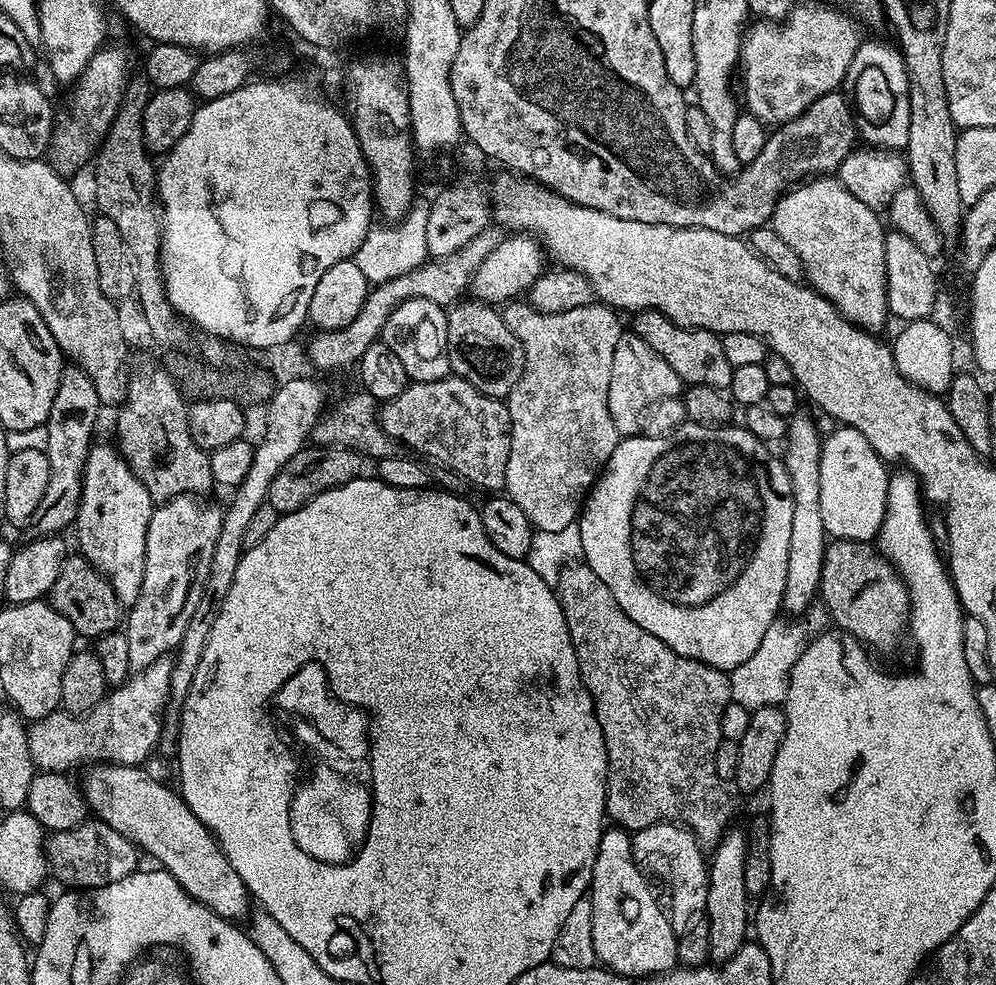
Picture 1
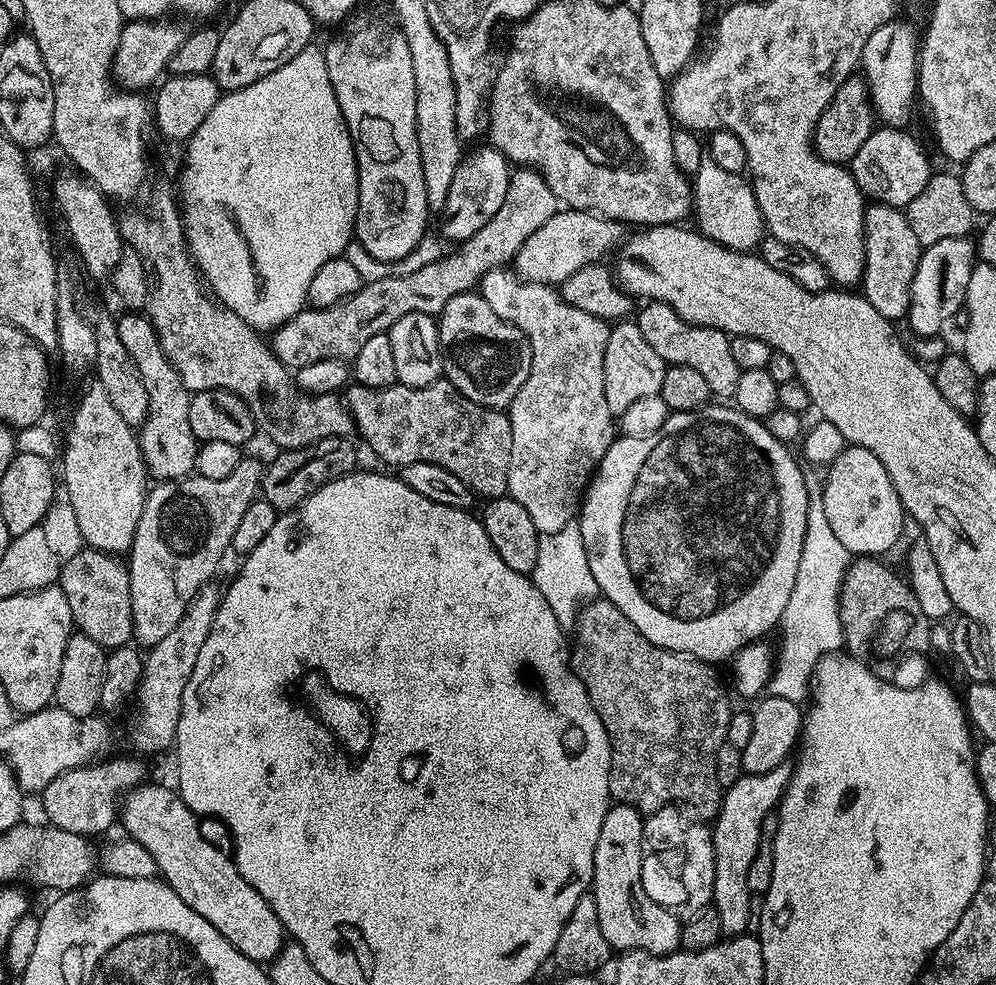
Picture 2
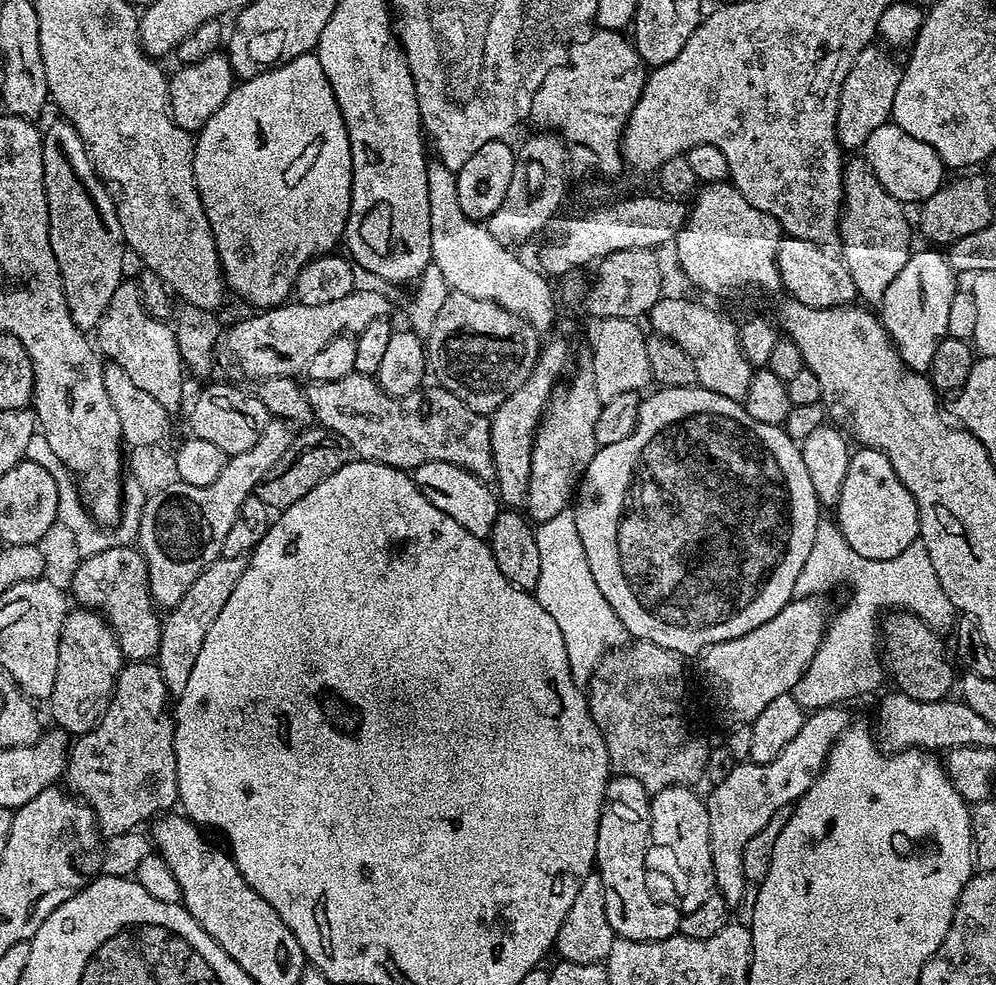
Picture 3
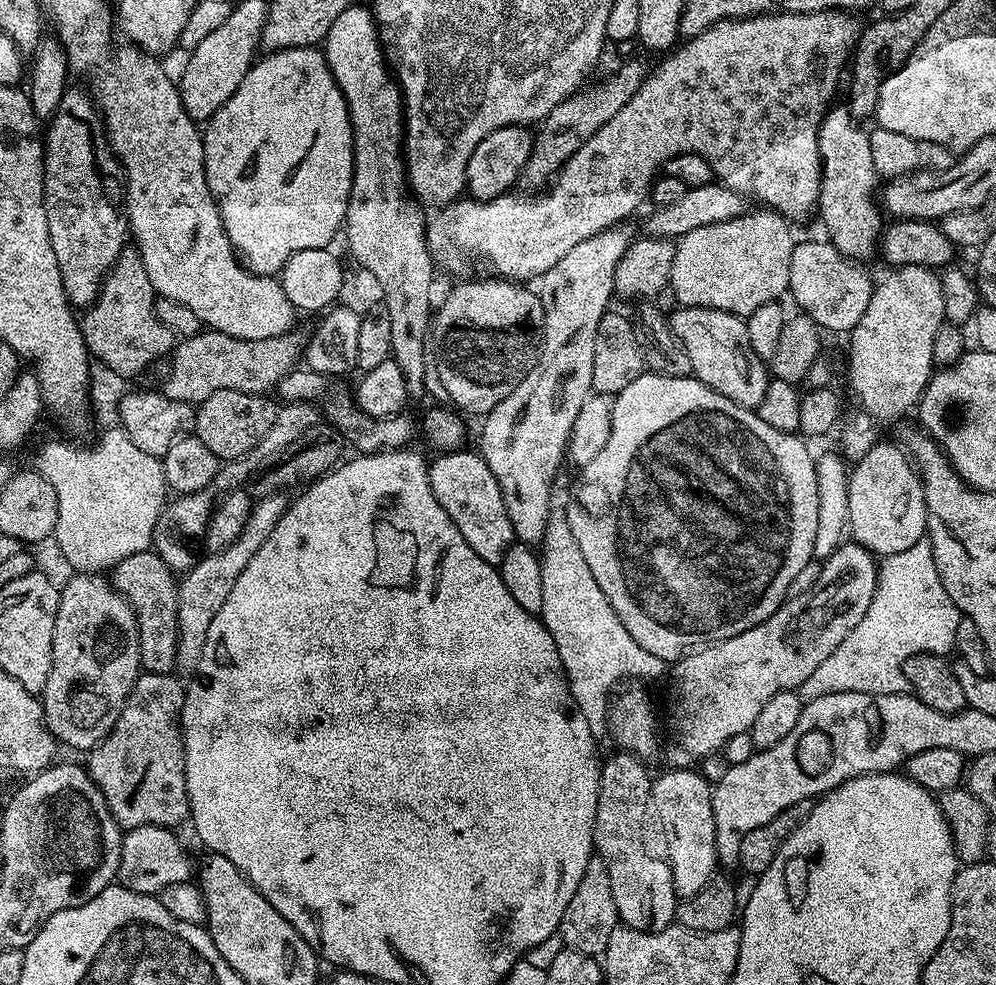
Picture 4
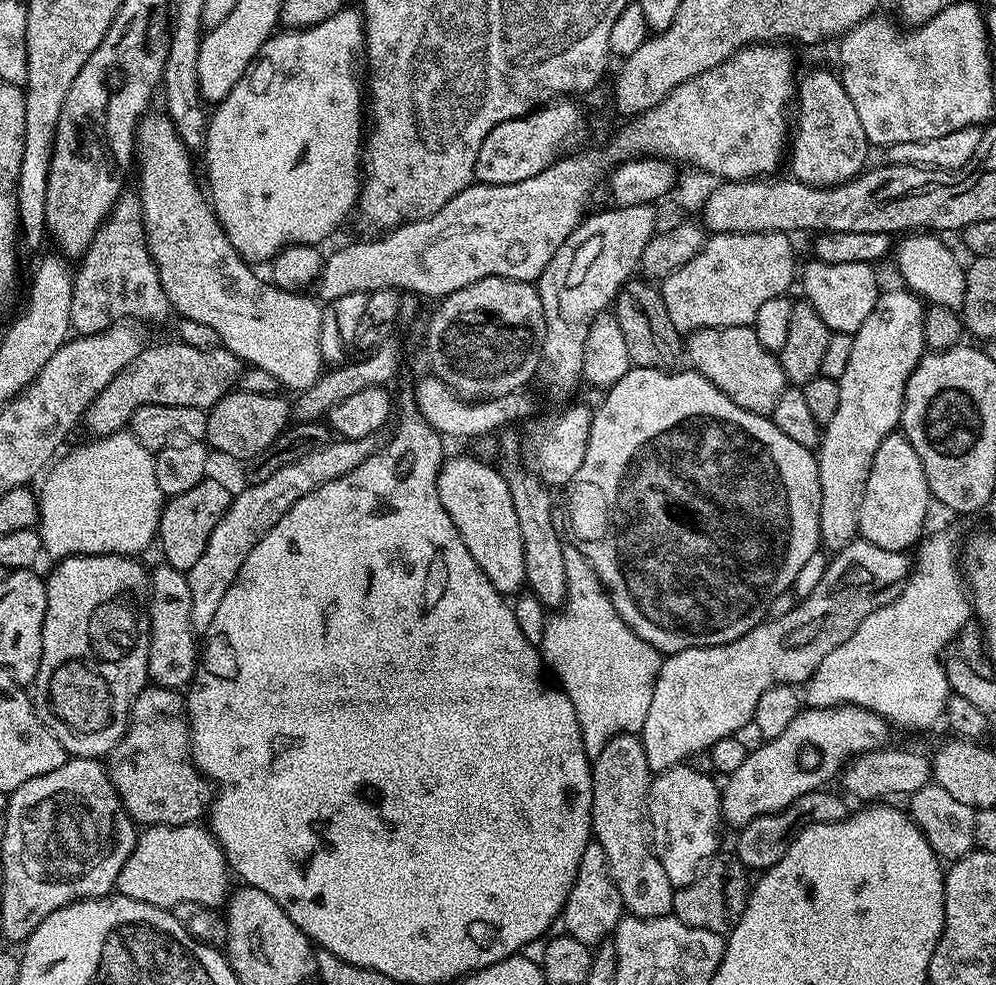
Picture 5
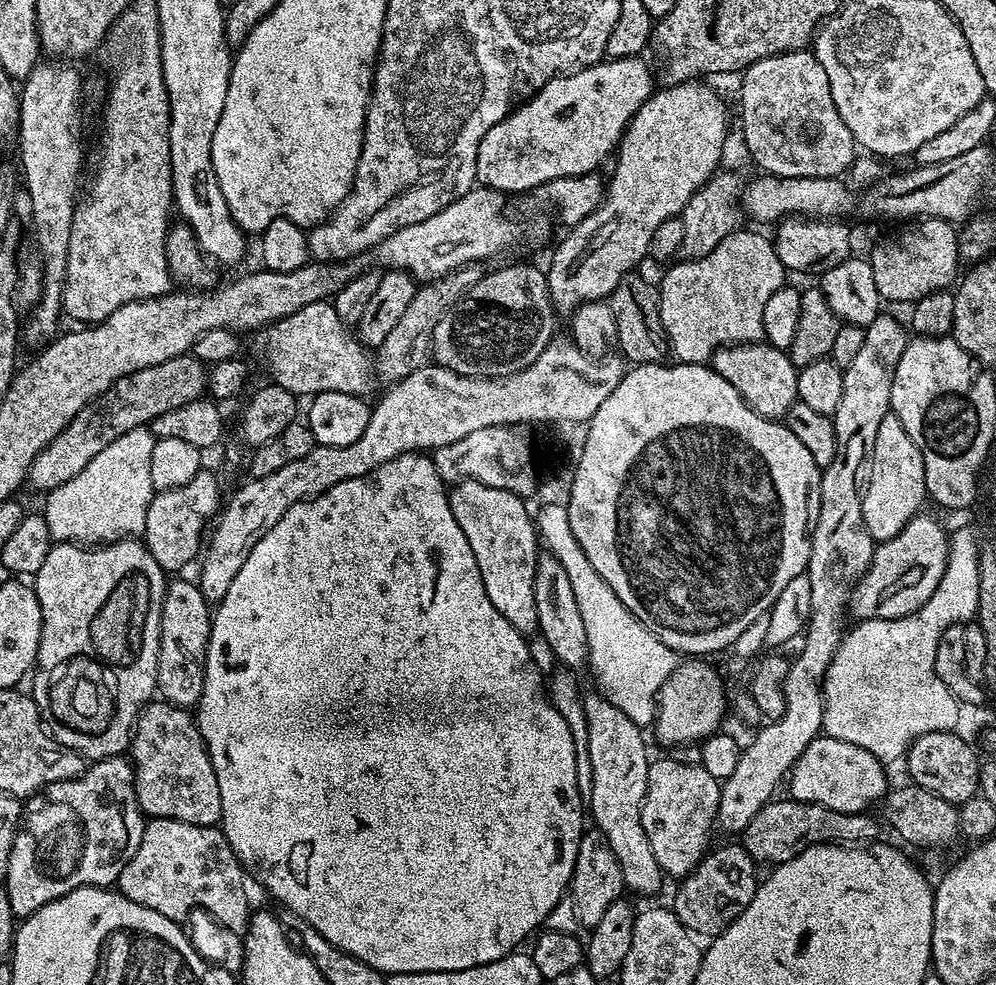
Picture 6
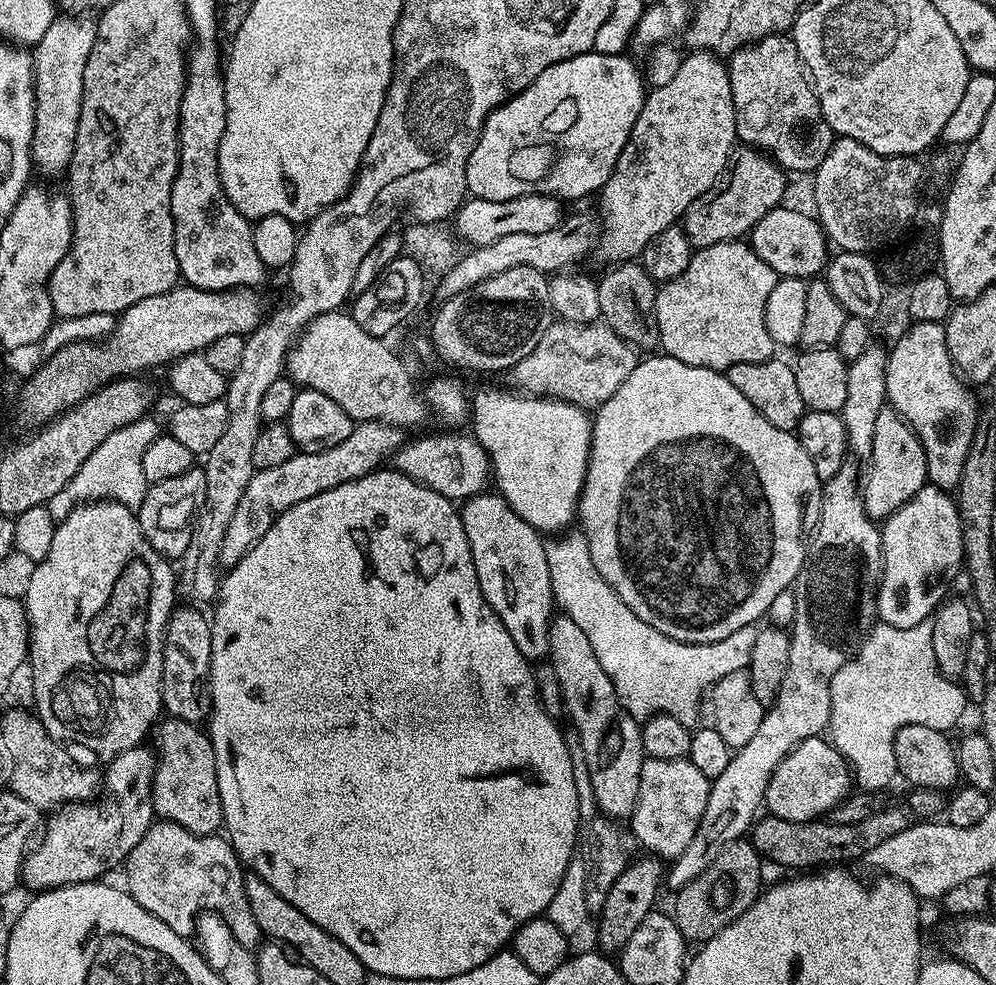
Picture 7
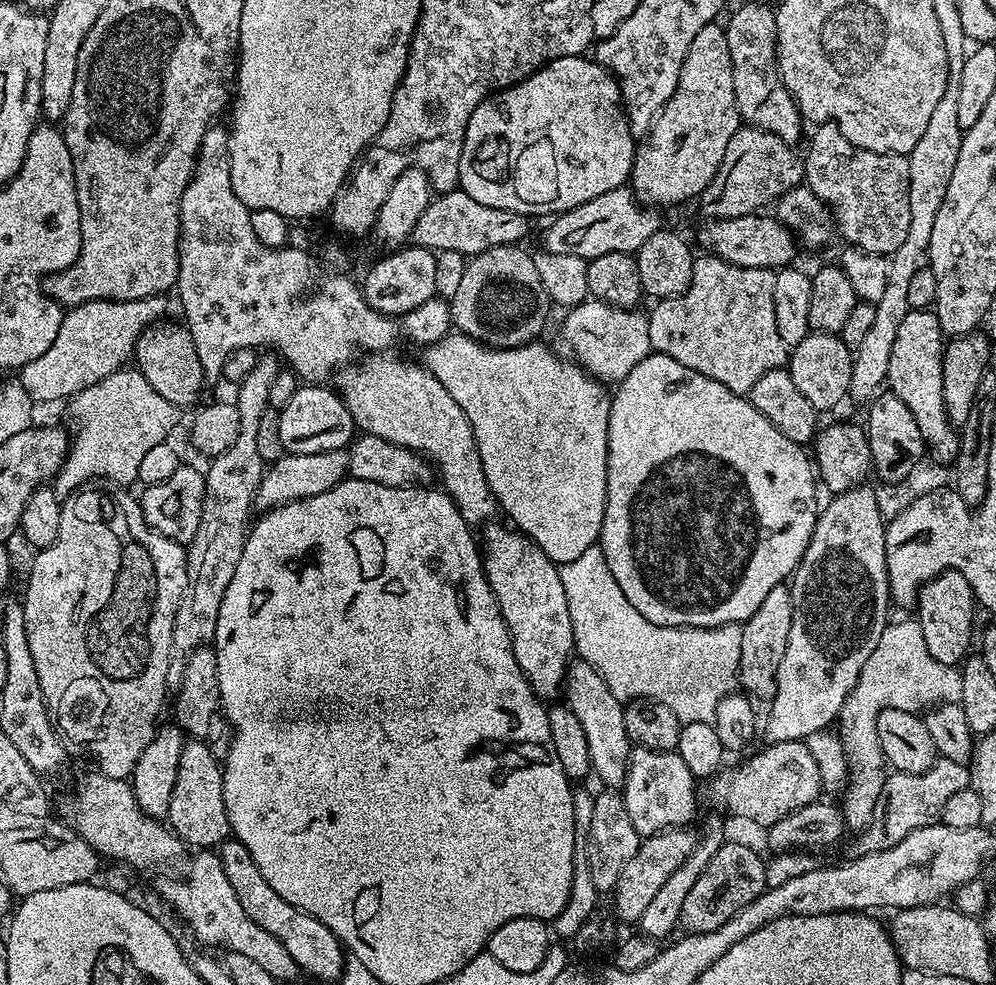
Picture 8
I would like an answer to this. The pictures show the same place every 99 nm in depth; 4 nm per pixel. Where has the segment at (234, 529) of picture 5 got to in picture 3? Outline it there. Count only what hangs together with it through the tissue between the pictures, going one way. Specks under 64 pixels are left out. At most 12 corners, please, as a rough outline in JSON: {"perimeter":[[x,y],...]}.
{"perimeter":[[215,560],[163,617],[156,656],[178,698],[247,565]]}

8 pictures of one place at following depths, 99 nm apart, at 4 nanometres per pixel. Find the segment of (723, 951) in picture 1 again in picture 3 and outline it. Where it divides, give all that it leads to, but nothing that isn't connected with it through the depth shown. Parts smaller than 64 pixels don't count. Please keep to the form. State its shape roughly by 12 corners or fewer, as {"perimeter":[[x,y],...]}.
{"perimeter":[[844,706],[805,715],[774,762],[737,763],[706,798],[716,891],[750,888],[743,851],[795,805],[850,726]]}

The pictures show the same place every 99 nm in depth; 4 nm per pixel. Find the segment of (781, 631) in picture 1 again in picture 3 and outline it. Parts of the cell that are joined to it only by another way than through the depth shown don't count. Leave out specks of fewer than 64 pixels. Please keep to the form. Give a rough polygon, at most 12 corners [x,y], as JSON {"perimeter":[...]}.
{"perimeter":[[822,518],[794,598],[840,584],[791,690],[806,712],[885,680],[879,608],[949,629],[955,608],[921,540],[894,558],[850,550]]}

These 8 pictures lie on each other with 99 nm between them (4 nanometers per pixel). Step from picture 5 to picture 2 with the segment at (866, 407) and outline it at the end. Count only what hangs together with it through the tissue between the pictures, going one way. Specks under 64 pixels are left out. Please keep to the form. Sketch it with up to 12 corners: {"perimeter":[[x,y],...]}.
{"perimeter":[[968,236],[921,251],[906,324],[940,336],[963,309],[978,248]]}

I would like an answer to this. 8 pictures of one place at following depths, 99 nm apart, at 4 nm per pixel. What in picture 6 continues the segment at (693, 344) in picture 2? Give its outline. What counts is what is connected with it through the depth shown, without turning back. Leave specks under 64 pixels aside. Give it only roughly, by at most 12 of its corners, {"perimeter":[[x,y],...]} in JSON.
{"perimeter":[[730,344],[710,366],[762,418],[798,403],[783,348]]}

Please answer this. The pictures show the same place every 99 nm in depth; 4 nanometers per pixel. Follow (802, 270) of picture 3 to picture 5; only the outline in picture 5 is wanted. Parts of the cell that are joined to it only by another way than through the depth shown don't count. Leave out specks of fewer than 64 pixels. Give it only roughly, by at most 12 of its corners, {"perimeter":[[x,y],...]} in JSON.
{"perimeter":[[868,262],[804,268],[803,299],[856,332],[882,291]]}

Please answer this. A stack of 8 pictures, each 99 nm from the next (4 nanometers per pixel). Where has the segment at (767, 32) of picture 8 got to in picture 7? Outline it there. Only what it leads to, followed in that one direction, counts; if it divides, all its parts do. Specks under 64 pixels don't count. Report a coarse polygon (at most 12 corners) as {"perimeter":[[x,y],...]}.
{"perimeter":[[796,44],[728,60],[737,139],[812,174],[834,133]]}

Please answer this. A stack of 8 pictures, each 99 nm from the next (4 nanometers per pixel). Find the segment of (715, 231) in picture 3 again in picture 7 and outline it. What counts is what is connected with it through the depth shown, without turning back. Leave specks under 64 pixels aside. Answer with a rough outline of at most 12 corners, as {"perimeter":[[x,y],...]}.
{"perimeter":[[743,239],[656,294],[659,347],[699,368],[773,359],[776,271]]}

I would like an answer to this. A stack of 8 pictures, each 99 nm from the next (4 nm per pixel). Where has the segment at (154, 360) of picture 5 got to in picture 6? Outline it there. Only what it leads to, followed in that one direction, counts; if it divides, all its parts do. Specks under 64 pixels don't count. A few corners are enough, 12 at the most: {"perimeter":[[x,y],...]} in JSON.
{"perimeter":[[191,354],[118,378],[38,453],[41,494],[94,454],[205,395]]}

